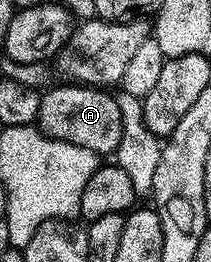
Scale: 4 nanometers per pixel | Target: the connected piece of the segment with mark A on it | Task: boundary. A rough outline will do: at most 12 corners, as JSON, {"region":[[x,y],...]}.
{"region":[[84,85],[41,96],[52,139],[112,156],[123,135],[116,98]]}

